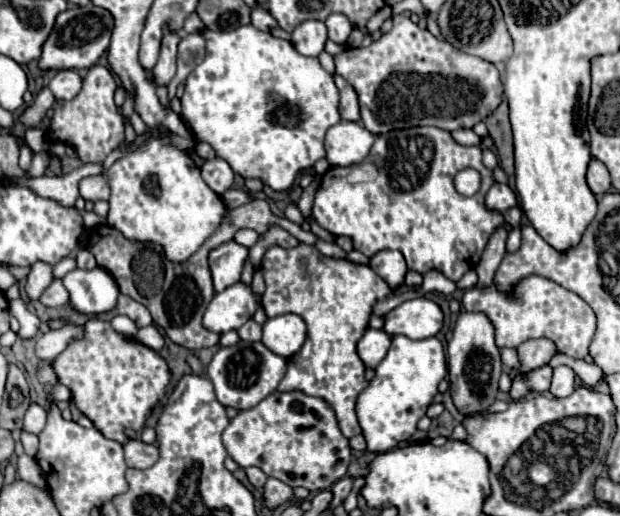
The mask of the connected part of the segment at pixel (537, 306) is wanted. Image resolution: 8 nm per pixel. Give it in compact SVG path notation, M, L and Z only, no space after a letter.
M540 275L522 277L522 281L514 283L510 291L500 291L496 283L466 289L462 305L466 311L484 313L492 321L496 329L496 345L500 349L518 347L528 339L546 337L554 341L558 353L584 359L596 333L596 315L590 305L586 305L586 301L582 301L576 293L570 293L562 285Z

